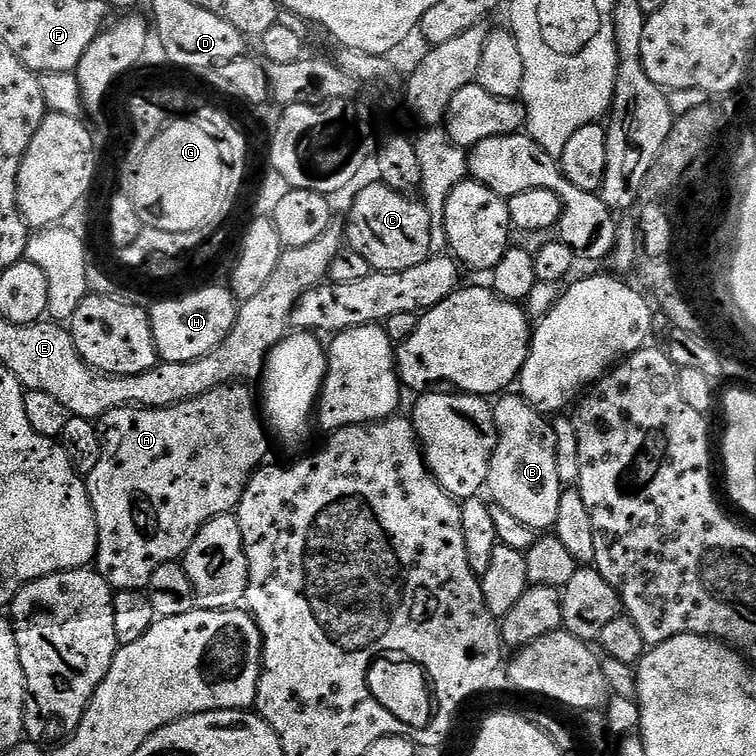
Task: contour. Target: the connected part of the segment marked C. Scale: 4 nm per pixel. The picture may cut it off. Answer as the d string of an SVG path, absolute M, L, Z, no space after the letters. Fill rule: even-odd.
M382 182L368 184L352 200L346 223L346 244L366 258L372 270L397 272L426 262L430 250L430 214L419 199L396 192ZM416 199L416 200L412 200Z

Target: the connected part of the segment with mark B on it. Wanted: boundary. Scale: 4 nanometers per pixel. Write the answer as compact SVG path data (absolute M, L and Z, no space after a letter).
M504 394L495 401L492 413L496 423L496 449L488 471L487 491L492 491L495 504L512 514L518 522L535 530L552 530L558 518L558 506L562 485L558 478L557 459L555 457L555 427L548 425L549 417L539 412L532 404L527 404L519 394Z

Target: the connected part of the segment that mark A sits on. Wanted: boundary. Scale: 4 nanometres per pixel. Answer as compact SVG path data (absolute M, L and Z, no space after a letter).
M247 383L223 384L221 388L210 390L193 400L181 404L172 404L168 408L138 408L129 406L110 410L102 418L102 439L100 441L100 457L98 466L86 477L88 497L94 510L94 518L98 526L98 546L96 547L95 571L113 588L122 592L139 592L147 589L154 570L163 564L179 561L188 547L194 542L196 535L214 518L235 513L240 505L244 487L252 478L252 473L265 463L264 455L268 452L268 440L265 425L262 423L261 413L258 411L258 400L252 397L252 392Z

